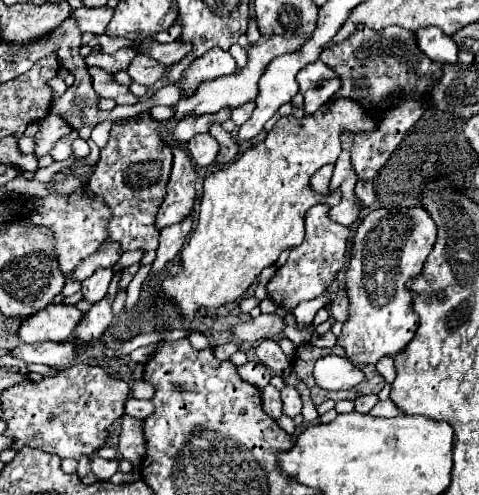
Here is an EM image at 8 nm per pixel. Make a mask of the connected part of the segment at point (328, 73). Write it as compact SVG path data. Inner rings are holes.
M321 60L303 68L297 74L297 82L299 82L299 92L303 94L305 102L303 110L307 116L317 112L341 88L339 76L331 68L327 68Z

